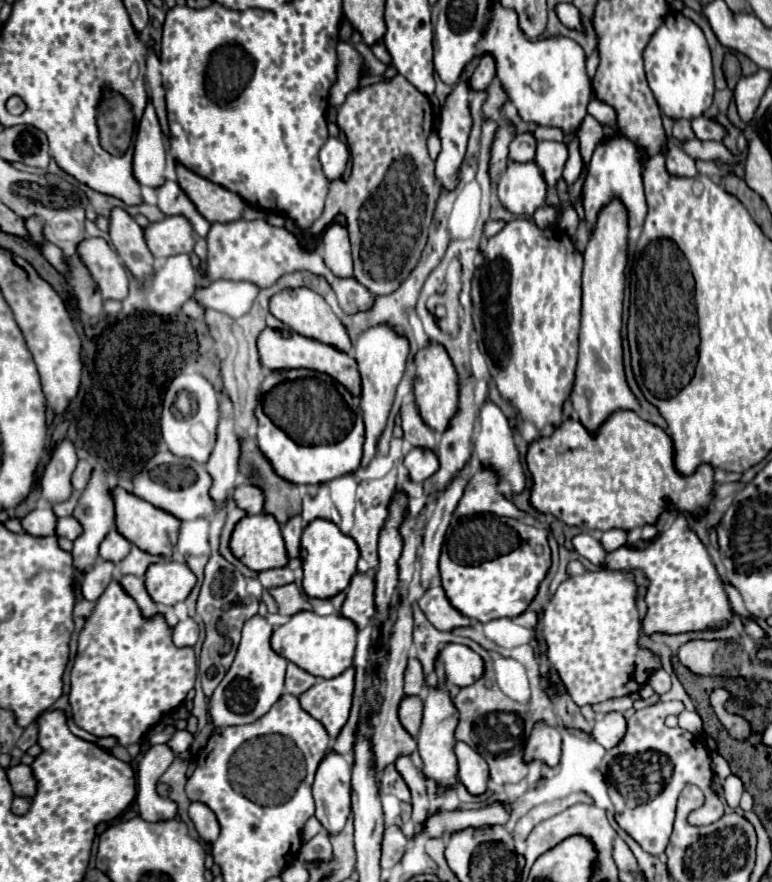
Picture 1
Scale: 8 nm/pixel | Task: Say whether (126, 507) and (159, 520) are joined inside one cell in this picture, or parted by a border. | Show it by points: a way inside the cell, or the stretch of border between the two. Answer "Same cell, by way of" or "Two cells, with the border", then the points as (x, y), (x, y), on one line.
Same cell, by way of (142, 512)

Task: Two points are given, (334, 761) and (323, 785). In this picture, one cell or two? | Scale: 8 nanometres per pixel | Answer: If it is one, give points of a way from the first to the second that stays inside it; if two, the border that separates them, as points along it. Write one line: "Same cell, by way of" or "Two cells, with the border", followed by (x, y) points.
Same cell, by way of (329, 773)

